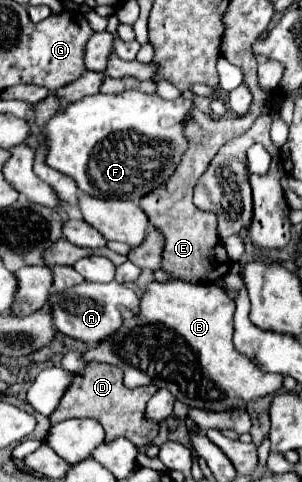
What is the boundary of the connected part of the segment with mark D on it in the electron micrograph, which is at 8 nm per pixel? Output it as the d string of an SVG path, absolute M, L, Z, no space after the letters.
M89 362L85 372L75 374L73 382L69 384L65 396L61 398L61 404L51 414L51 424L63 422L67 418L93 418L103 428L107 438L123 436L131 440L139 450L151 444L151 440L157 436L159 426L153 422L147 422L143 418L147 400L157 392L153 386L141 386L141 388L125 388L123 386L123 372L119 368L113 368L111 364L101 362Z

